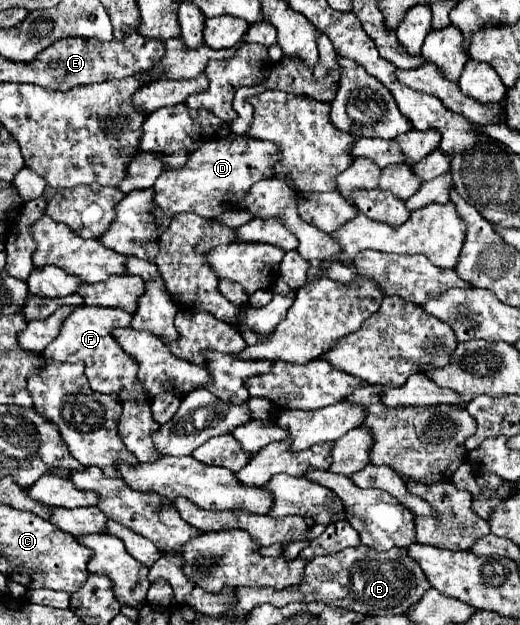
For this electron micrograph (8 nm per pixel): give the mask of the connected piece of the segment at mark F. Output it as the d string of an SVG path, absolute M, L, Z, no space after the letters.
M76 307L74 313L64 321L60 335L42 351L42 355L48 361L64 361L84 363L84 373L88 377L90 387L96 393L106 395L118 395L120 391L128 391L136 401L150 401L142 389L138 389L138 365L134 365L134 359L120 349L118 341L114 341L112 329L114 327L130 327L132 315L122 309L110 309L110 307Z

